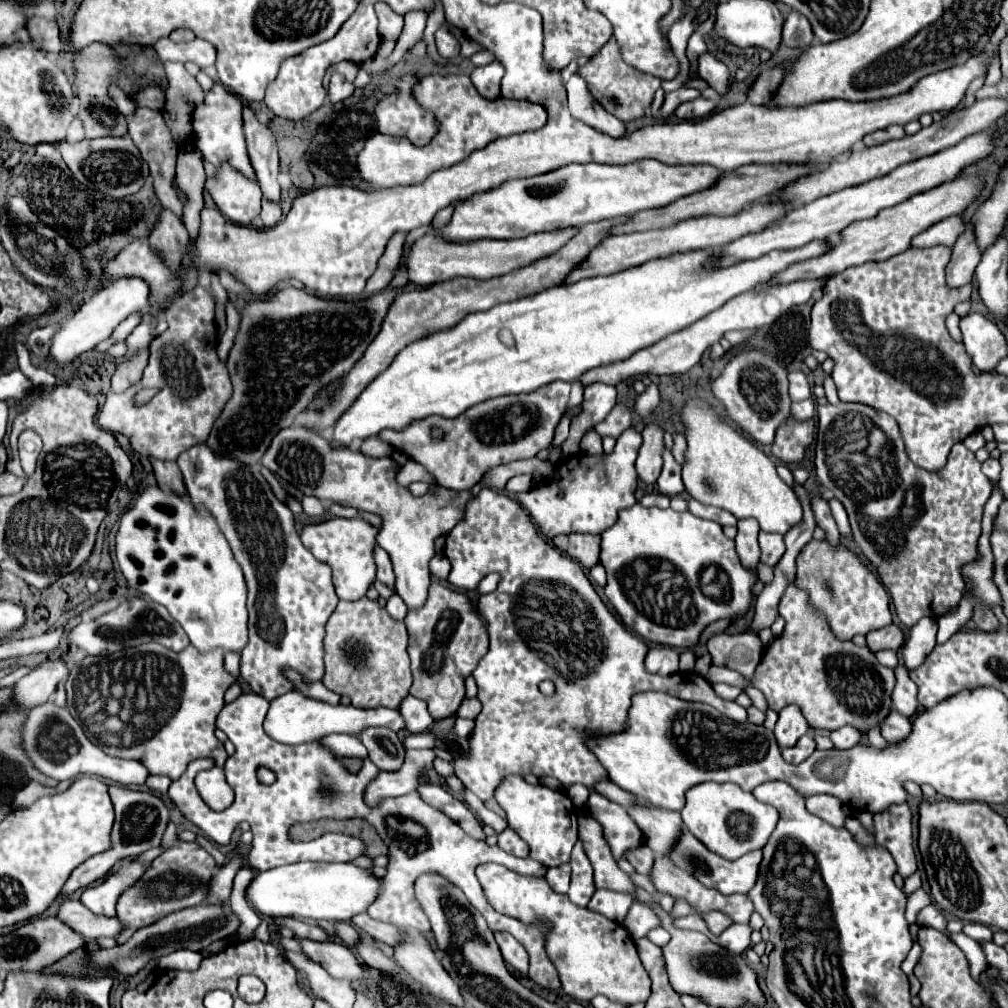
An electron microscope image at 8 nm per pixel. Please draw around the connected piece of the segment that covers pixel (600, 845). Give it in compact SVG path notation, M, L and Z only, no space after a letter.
M581 813L578 817L578 836L595 869L595 887L623 887L623 893L635 895L633 881L617 867L615 859L611 857L611 847L607 847L607 839L603 837L603 827L599 827L599 821L587 817L587 813Z

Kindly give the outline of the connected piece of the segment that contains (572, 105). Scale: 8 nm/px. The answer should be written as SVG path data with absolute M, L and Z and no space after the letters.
M571 75L567 81L567 93L569 93L569 111L575 119L611 135L611 137L621 137L625 135L623 121L615 119L613 113L607 113L593 97L587 93L587 83L579 75Z

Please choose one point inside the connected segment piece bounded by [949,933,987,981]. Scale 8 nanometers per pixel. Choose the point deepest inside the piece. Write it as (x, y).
(970, 947)

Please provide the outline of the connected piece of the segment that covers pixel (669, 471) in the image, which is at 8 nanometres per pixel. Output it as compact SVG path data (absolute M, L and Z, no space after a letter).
M665 451L663 453L663 471L661 471L661 477L657 479L657 487L661 493L665 493L665 495L683 493L683 481L679 477L679 469L681 469L681 465L673 459L673 455L669 451Z

